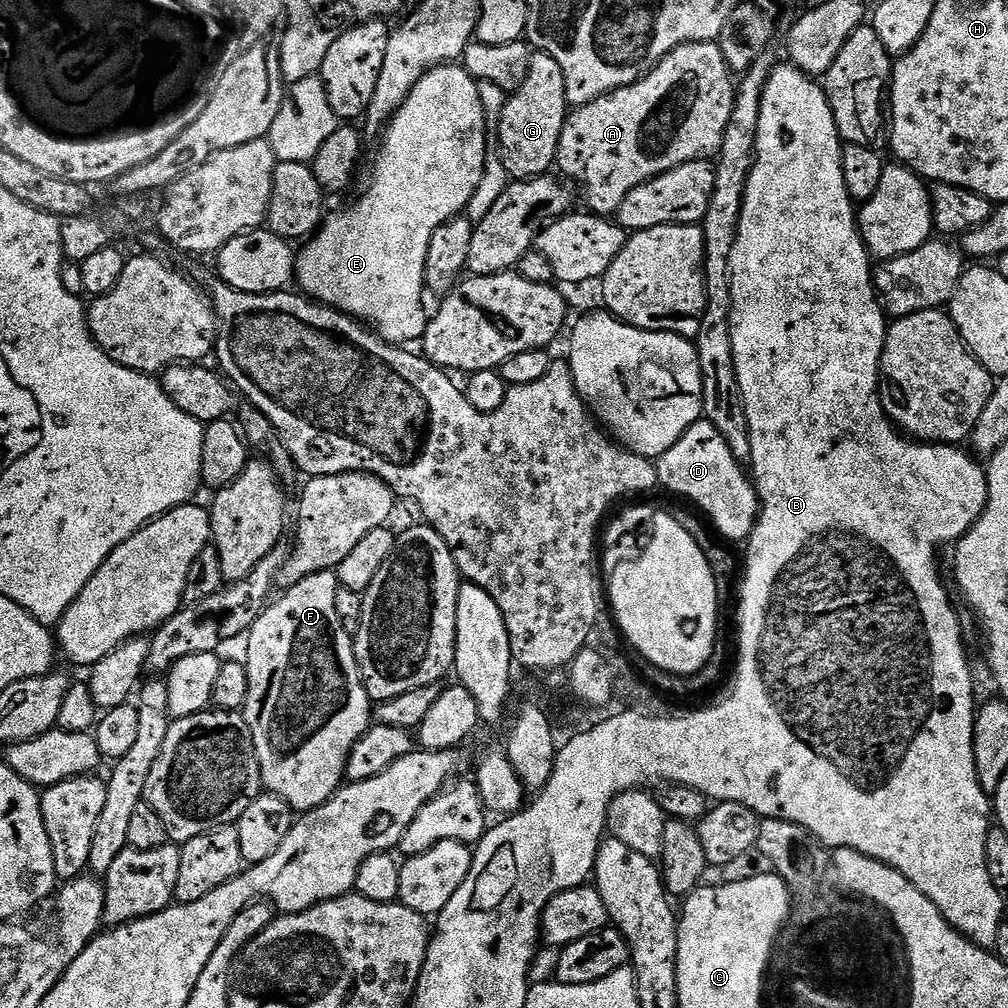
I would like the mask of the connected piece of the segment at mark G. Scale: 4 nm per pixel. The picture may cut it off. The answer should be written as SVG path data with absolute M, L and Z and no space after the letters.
M533 51L526 82L522 82L520 89L509 95L498 129L500 157L513 181L543 176L555 165L562 126L568 120L569 111L562 66L558 66L558 62L550 58L550 54Z

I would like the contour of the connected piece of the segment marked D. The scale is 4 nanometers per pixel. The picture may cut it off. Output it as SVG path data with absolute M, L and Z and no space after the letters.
M701 418L688 426L682 438L678 438L678 442L674 442L666 454L658 457L656 475L661 489L669 488L670 491L693 500L697 504L695 507L707 517L711 527L725 541L744 542L756 526L756 518L760 514L760 497L749 473L745 469L744 473L740 468L743 468L741 461L734 458L726 438L718 434L713 424Z

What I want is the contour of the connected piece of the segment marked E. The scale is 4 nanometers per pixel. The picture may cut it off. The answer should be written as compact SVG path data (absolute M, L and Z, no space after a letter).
M456 62L431 68L414 90L410 90L406 102L402 102L384 129L376 169L364 196L358 197L345 212L336 212L333 216L331 213L301 247L305 248L299 249L294 276L305 288L301 289L313 301L369 325L376 324L372 325L376 335L389 344L408 346L411 340L419 341L430 319L430 312L424 309L426 250L430 250L434 230L447 220L457 219L467 209L470 198L474 198L488 157L489 131L478 94L478 81Z

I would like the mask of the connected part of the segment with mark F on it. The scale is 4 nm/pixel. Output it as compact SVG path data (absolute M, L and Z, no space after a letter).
M335 571L308 576L287 589L281 600L273 599L246 633L248 693L242 715L246 726L250 726L250 734L254 734L260 783L284 799L296 814L321 808L340 791L346 780L350 754L374 723L374 701L368 696L356 661L353 633L345 630L342 618L338 618L337 587Z

